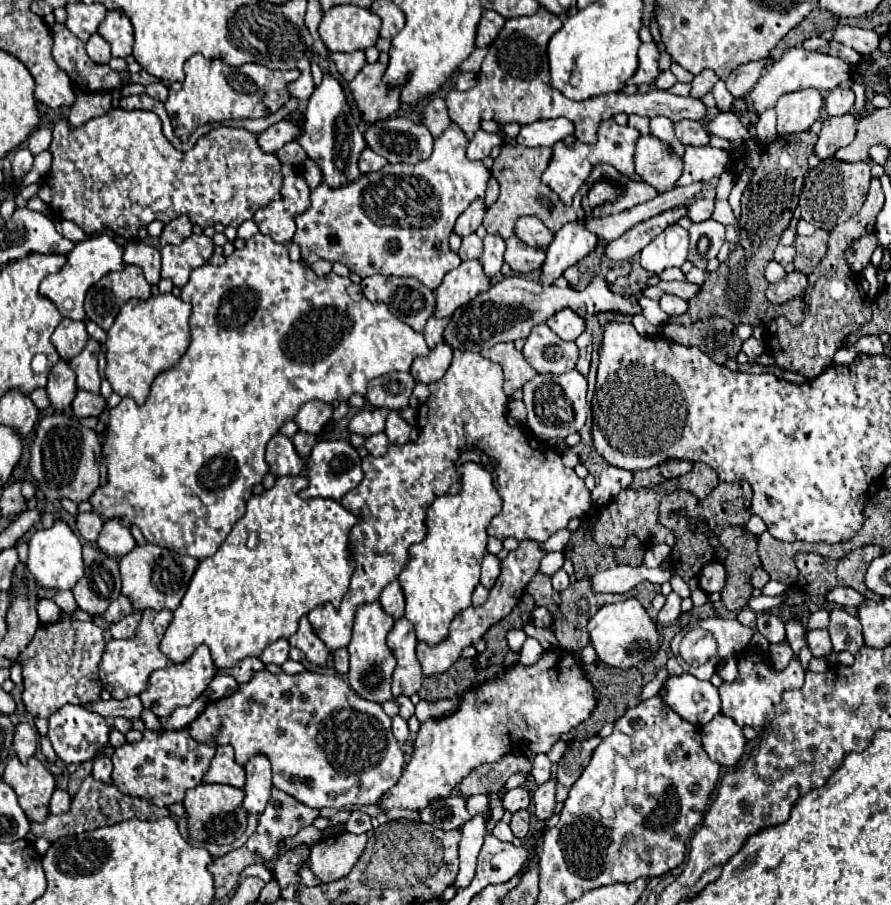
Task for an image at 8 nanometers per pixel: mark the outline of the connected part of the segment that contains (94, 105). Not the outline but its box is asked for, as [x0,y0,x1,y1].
[69,91,113,127]

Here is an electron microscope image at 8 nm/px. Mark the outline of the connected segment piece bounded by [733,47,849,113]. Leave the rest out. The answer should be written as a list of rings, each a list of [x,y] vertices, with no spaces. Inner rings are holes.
[[[793,47],[793,49],[787,49],[785,55],[779,61],[775,61],[761,75],[761,81],[757,81],[757,85],[749,91],[749,95],[745,95],[741,99],[735,99],[733,111],[741,113],[741,111],[745,111],[749,107],[749,109],[761,113],[761,111],[765,111],[769,107],[775,107],[777,99],[783,93],[801,91],[801,89],[809,89],[809,87],[815,87],[819,91],[831,91],[831,89],[839,87],[843,81],[847,81],[847,79],[849,79],[849,65],[843,59],[827,55],[827,53],[819,53],[819,51],[807,51],[803,47]]]

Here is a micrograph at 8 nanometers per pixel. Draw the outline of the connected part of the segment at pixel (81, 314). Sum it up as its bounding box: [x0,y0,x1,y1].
[41,233,125,321]

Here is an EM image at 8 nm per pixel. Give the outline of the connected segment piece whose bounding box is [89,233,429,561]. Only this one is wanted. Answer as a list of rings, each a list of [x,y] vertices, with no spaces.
[[[261,233],[253,235],[245,243],[243,249],[235,249],[233,255],[229,255],[223,265],[219,265],[219,267],[205,265],[205,267],[195,269],[191,273],[189,283],[181,289],[181,299],[193,305],[193,315],[189,321],[191,323],[191,345],[173,369],[161,373],[153,381],[151,395],[145,401],[145,405],[137,407],[133,399],[125,397],[125,399],[121,399],[121,403],[115,409],[111,409],[109,433],[107,433],[107,441],[103,445],[103,455],[107,461],[107,485],[99,487],[89,501],[93,505],[93,511],[99,513],[103,517],[103,521],[119,517],[127,527],[131,523],[137,523],[137,527],[141,529],[147,543],[161,545],[161,547],[173,549],[181,555],[189,555],[189,557],[195,557],[201,561],[205,557],[211,557],[221,547],[221,543],[227,539],[233,523],[245,515],[247,501],[253,495],[253,487],[259,485],[263,481],[263,477],[269,473],[269,465],[265,461],[265,445],[269,443],[269,439],[273,435],[279,433],[279,429],[283,427],[285,421],[291,421],[297,417],[297,411],[301,405],[305,405],[309,401],[323,401],[323,403],[331,405],[331,403],[349,401],[349,397],[353,393],[365,395],[367,383],[371,379],[381,377],[389,371],[409,371],[413,359],[429,353],[429,347],[423,339],[423,333],[413,331],[409,325],[405,325],[395,315],[391,315],[385,303],[373,305],[365,297],[355,301],[355,297],[349,295],[347,289],[343,287],[343,277],[339,277],[335,273],[319,277],[317,273],[311,271],[311,267],[307,267],[303,263],[293,263],[289,259],[287,245],[279,245],[269,235],[261,235]]]

